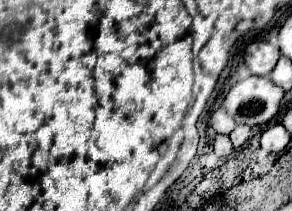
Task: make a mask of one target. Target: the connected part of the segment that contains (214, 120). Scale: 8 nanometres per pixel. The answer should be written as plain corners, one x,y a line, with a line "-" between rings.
219,107
213,115
211,115
211,127
215,133
225,133
229,135
235,129
235,121
231,119
231,115
227,115
227,111
223,107

